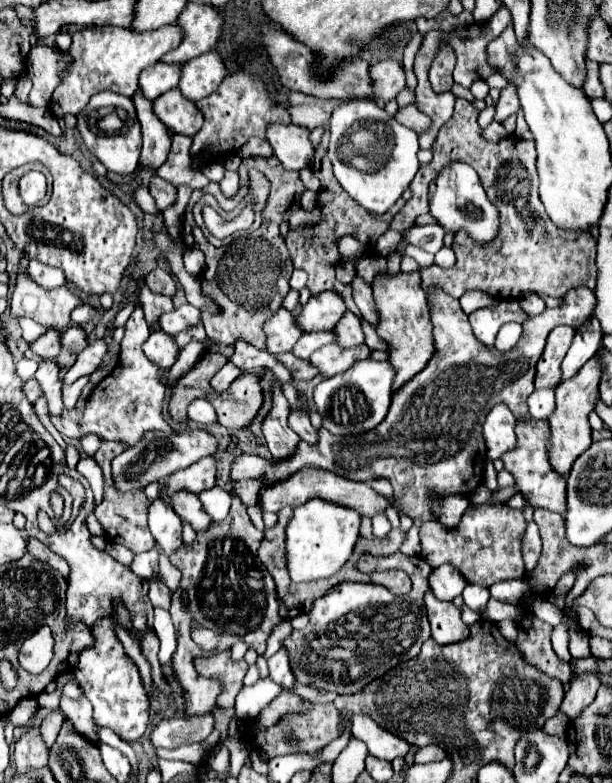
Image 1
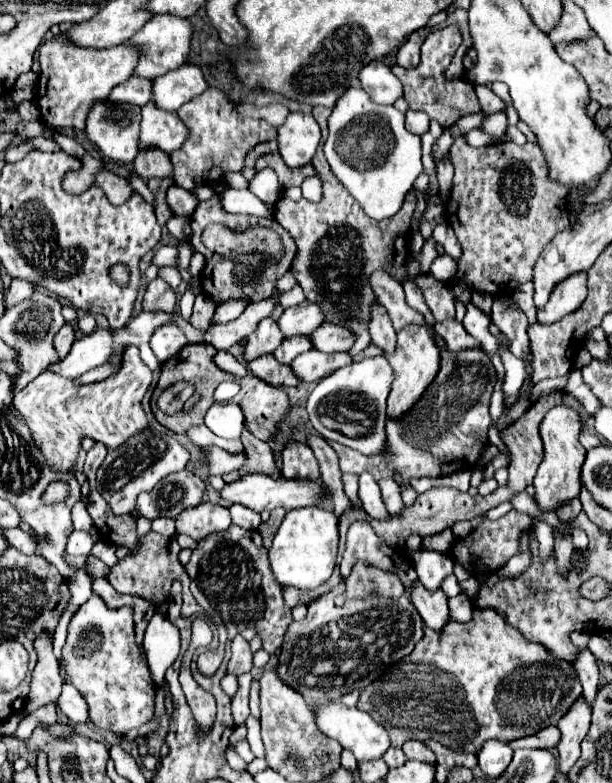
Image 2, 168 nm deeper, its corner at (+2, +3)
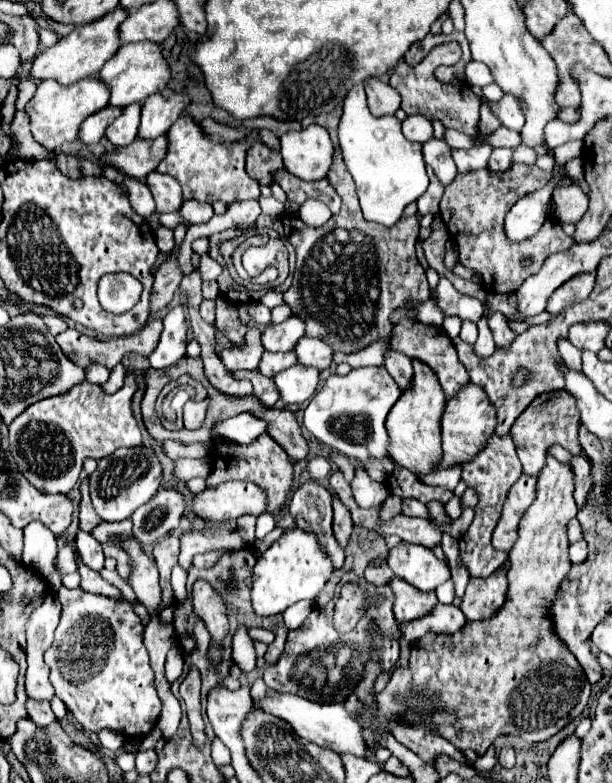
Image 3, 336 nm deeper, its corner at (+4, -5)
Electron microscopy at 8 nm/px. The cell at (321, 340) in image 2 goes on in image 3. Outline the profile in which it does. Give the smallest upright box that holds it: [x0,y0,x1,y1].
[294,336,334,370]

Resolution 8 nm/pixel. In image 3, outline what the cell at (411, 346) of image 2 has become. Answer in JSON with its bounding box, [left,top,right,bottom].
[386,362,446,476]

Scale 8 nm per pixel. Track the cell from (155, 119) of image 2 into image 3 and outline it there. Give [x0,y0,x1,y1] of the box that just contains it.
[102,136,166,178]

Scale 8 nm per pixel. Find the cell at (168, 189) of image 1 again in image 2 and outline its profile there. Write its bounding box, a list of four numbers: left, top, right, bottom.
[166,184,198,216]

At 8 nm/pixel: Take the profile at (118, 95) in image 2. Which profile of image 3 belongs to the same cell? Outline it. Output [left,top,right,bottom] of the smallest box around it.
[78,108,122,146]

